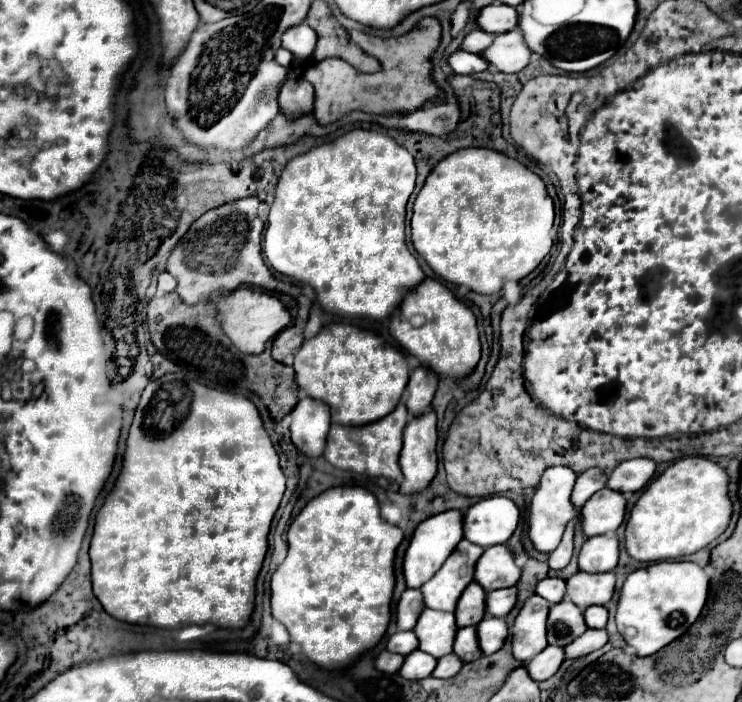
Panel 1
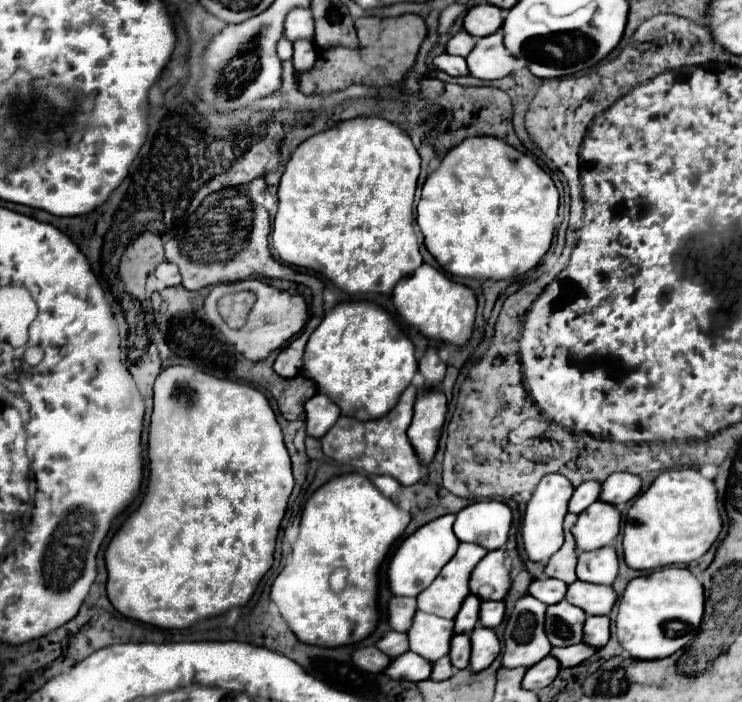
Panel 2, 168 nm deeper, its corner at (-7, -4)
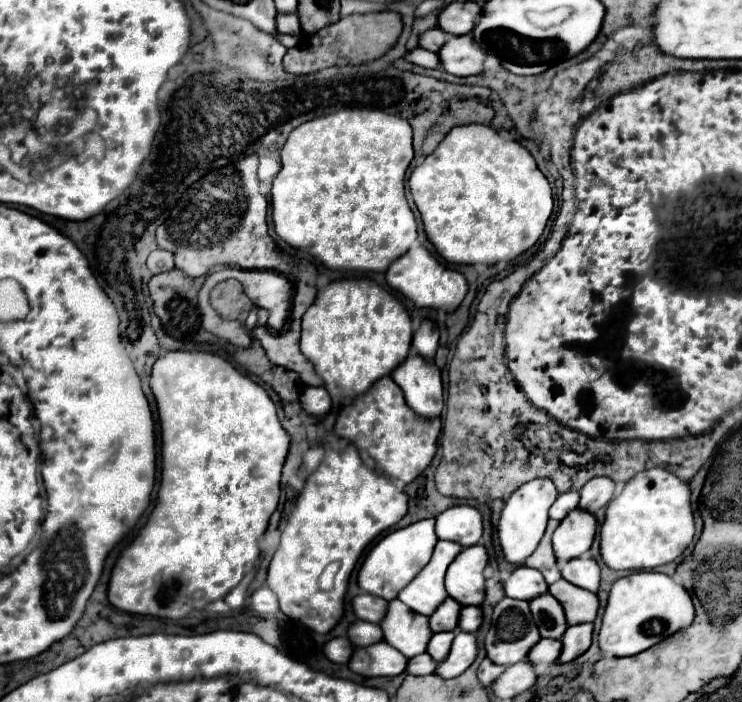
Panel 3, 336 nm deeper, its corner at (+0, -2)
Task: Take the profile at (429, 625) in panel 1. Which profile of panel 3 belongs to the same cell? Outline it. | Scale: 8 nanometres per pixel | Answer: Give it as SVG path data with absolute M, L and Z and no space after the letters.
M398 599L390 603L388 615L380 627L384 631L384 641L406 657L426 653L428 639L432 637L428 617L414 613L410 607L404 607L404 603Z

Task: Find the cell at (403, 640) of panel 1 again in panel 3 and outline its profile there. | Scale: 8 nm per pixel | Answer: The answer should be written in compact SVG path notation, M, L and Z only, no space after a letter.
M358 621L356 625L352 625L348 635L356 647L370 647L372 643L380 643L384 639L380 635L380 625L374 625L368 621Z

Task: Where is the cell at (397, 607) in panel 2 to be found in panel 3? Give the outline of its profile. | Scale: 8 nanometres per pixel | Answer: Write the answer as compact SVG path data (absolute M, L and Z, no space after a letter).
M360 593L358 597L354 597L352 607L354 607L354 613L362 621L378 623L378 619L384 617L384 611L388 611L388 601L374 597L374 595L368 595L368 593Z

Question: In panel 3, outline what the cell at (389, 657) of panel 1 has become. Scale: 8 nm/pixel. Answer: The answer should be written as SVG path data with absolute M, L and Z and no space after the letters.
M336 637L324 645L326 657L334 663L348 663L348 659L352 657L352 651L354 651L354 647L352 647L352 643L348 643L346 637Z

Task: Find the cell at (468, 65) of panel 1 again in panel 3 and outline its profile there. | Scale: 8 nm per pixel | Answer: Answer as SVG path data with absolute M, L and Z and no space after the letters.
M418 47L418 49L410 51L410 53L406 55L406 59L408 59L410 63L420 65L420 67L428 67L428 69L440 69L440 57L438 57L438 53L424 51L422 47Z

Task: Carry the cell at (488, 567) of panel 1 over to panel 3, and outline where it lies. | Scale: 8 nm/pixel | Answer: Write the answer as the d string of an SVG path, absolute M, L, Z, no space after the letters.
M482 545L464 549L446 573L446 591L460 605L484 603L484 567L488 565L488 551Z

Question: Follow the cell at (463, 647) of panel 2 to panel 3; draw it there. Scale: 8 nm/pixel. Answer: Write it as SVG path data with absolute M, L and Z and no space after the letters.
M444 631L444 633L434 633L432 635L426 651L432 655L432 659L436 663L442 663L448 657L448 651L452 647L452 639L454 639L452 631Z

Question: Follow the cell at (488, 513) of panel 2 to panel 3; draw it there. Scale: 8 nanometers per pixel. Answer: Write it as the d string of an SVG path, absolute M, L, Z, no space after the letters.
M456 505L436 517L438 539L456 541L462 547L478 545L482 539L482 513L470 505Z

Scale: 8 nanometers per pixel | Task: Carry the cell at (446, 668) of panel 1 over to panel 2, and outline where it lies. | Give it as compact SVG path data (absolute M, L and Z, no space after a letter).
M441 657L439 661L433 663L433 669L431 669L431 679L433 681L443 681L447 677L451 677L453 673L453 665L449 661L449 657Z

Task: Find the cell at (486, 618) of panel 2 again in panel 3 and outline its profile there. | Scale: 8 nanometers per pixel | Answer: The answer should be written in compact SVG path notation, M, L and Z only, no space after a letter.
M462 607L458 627L460 627L462 631L470 631L470 633L474 633L474 631L480 629L482 621L484 621L484 613L480 611L480 607Z

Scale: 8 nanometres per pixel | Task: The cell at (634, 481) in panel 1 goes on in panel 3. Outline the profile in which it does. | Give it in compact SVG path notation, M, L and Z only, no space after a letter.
M608 477L590 479L580 489L580 509L596 513L598 509L606 507L608 501L614 497L614 489L616 489L616 483Z

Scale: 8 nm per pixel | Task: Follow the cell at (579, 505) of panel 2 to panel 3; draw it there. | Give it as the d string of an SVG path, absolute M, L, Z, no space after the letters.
M568 491L558 495L558 499L554 501L554 505L550 507L550 517L562 521L572 509L576 509L580 503L580 493L578 491Z

